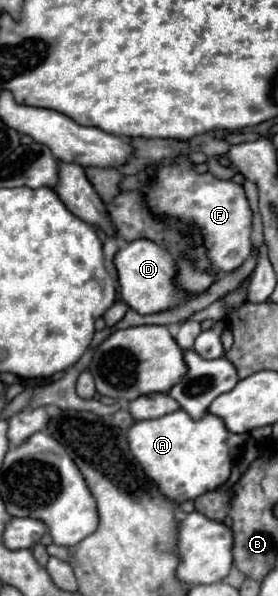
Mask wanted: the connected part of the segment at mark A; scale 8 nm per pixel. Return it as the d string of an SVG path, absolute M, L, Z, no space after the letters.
M177 410L155 420L135 422L127 432L127 442L131 446L131 452L143 466L145 474L159 486L161 494L165 494L169 500L175 500L179 504L185 500L195 500L197 496L225 484L229 480L233 460L241 454L247 438L249 434L229 432L225 422L215 414L205 414L201 420L193 420L185 410Z

